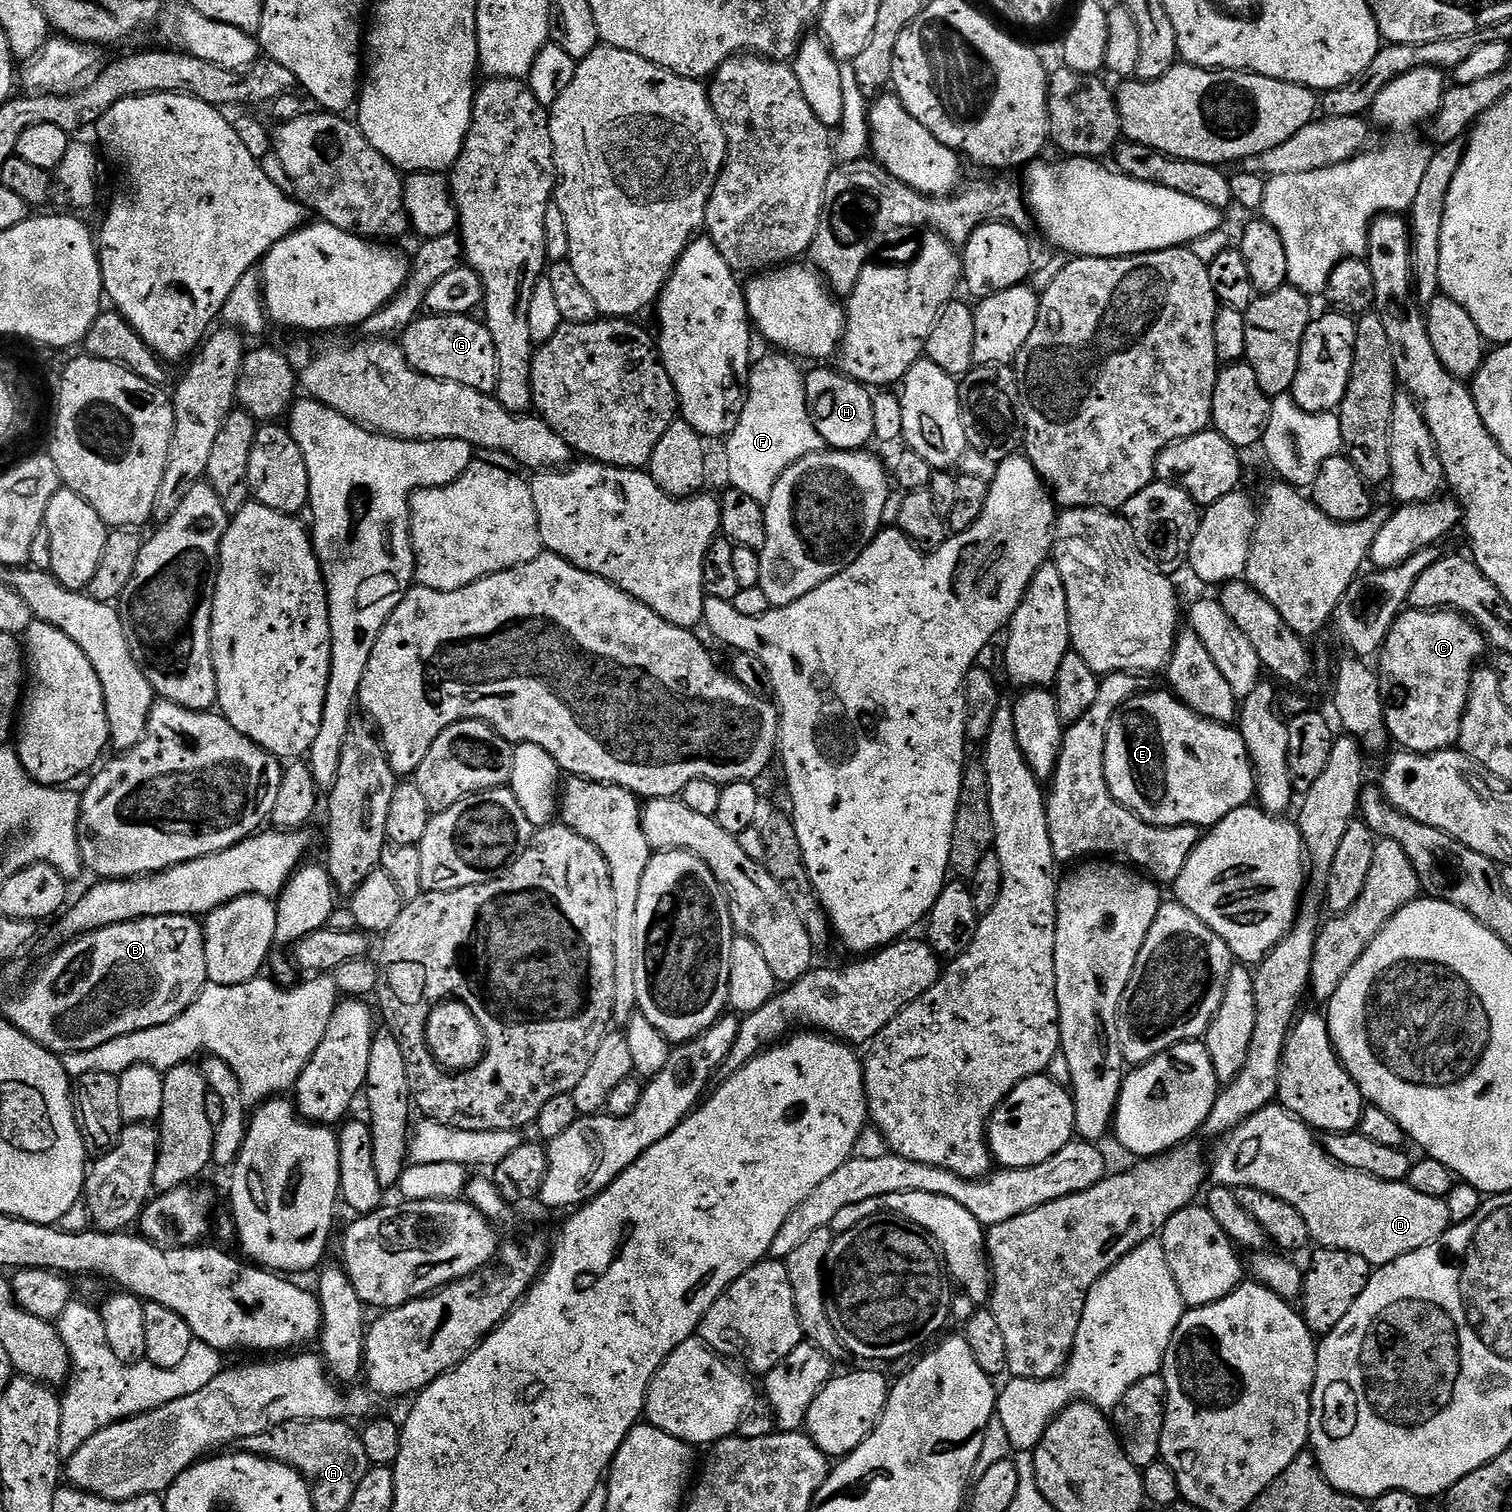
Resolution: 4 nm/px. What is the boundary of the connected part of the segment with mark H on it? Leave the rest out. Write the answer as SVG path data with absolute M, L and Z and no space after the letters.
M828 366L813 367L816 369L812 373L808 372L804 377L808 410L818 434L822 436L829 449L838 452L854 452L867 449L869 447L868 443L873 443L876 434L874 430L874 406L872 405L873 393L865 385L859 384L856 380L851 380L843 372L839 370L831 372L830 369L824 367Z

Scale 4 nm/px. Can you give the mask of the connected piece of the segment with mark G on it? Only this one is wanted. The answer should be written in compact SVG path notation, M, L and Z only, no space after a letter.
M421 315L402 333L402 347L408 365L415 372L424 376L458 382L462 386L470 386L479 392L495 393L498 382L498 354L494 354L494 338L490 338L490 330L479 319L466 316L434 316Z

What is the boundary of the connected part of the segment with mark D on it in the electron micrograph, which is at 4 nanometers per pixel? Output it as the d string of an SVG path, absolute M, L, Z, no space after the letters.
M1273 1102L1267 1104L1258 1114L1246 1118L1227 1136L1219 1137L1216 1153L1210 1156L1210 1180L1213 1185L1222 1188L1253 1188L1266 1194L1274 1194L1274 1198L1282 1198L1282 1202L1290 1202L1298 1214L1306 1221L1313 1241L1321 1248L1346 1250L1350 1254L1358 1254L1372 1264L1373 1269L1386 1266L1414 1250L1422 1250L1422 1246L1430 1246L1442 1234L1447 1232L1452 1219L1447 1199L1430 1198L1430 1194L1418 1194L1407 1182L1395 1180L1379 1180L1365 1172L1355 1172L1353 1168L1342 1166L1329 1156L1317 1133L1307 1124L1287 1112L1283 1104Z

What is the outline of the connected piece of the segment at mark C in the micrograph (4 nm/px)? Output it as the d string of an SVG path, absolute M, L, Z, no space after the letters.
M1405 610L1397 616L1378 653L1380 694L1384 698L1384 726L1389 737L1410 752L1446 752L1459 741L1462 718L1468 708L1468 695L1474 669L1484 656L1486 641L1480 629L1466 616L1451 610Z

